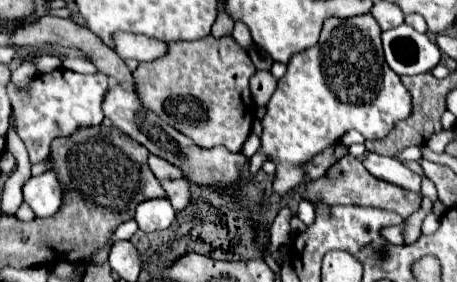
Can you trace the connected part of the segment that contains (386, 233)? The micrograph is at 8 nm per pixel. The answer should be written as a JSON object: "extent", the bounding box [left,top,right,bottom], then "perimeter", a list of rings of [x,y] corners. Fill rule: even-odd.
{"extent":[380,226,402,244],"perimeter":[[[394,226],[394,228],[382,228],[380,234],[386,242],[390,244],[402,244],[402,226]]]}

